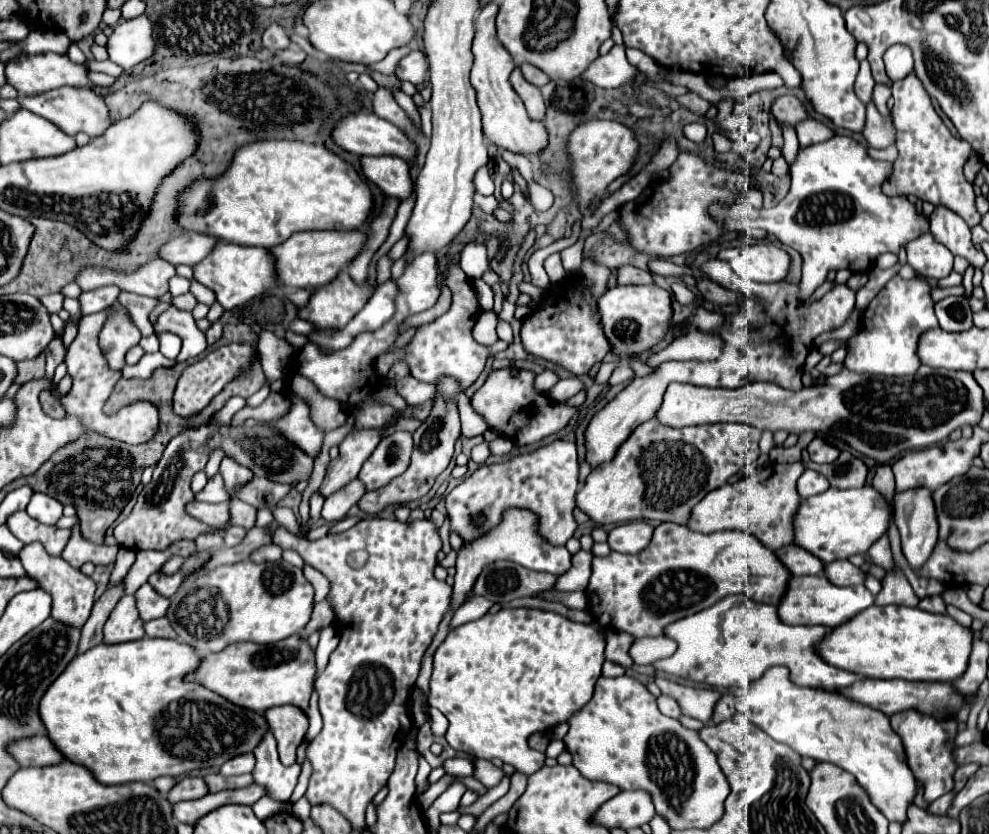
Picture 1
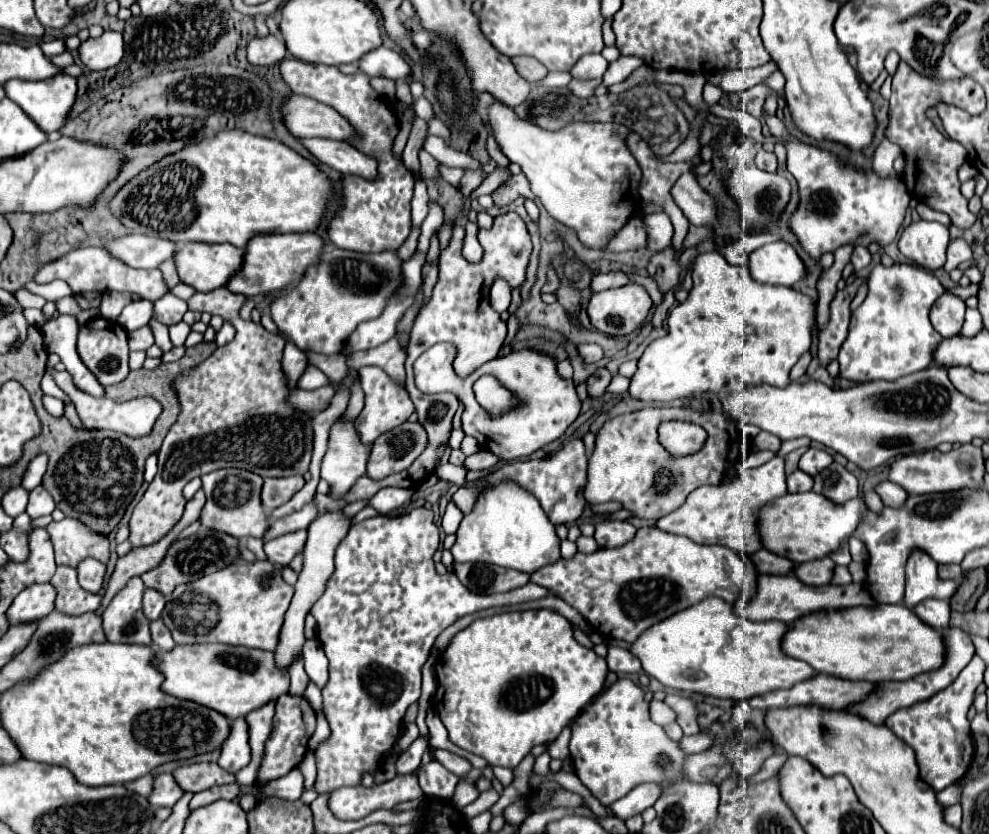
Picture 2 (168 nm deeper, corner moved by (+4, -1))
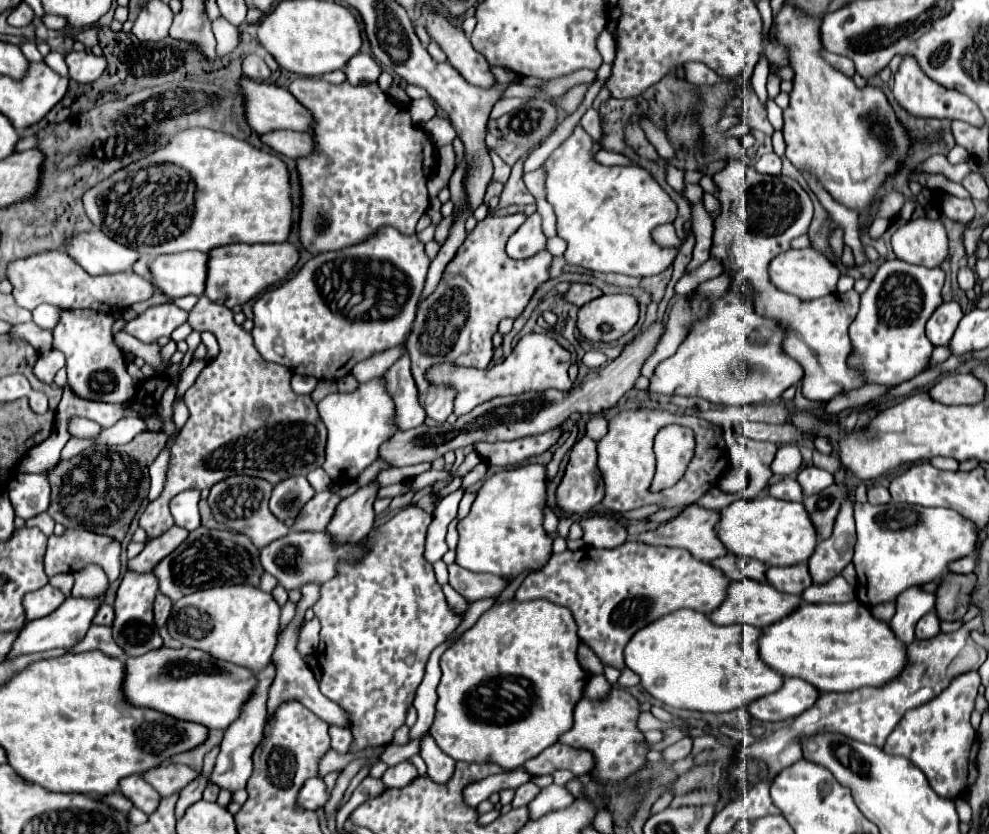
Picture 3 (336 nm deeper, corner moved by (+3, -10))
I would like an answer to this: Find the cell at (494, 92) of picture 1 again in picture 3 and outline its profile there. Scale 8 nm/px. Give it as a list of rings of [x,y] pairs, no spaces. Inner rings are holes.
[[[576,125],[572,135],[544,161],[542,169],[546,171],[546,201],[554,207],[558,237],[568,243],[564,253],[570,265],[578,265],[588,271],[598,273],[622,273],[632,277],[652,277],[670,267],[678,249],[654,245],[650,239],[650,231],[656,225],[672,223],[676,217],[676,203],[668,197],[668,193],[652,179],[652,175],[642,167],[606,167],[596,161],[592,151],[592,137]]]

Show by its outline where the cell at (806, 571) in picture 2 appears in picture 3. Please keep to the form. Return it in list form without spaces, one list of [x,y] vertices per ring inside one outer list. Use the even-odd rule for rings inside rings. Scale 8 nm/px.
[[[798,563],[796,567],[772,567],[768,569],[768,581],[776,585],[778,591],[790,595],[802,595],[804,589],[812,585],[812,575],[806,563]]]

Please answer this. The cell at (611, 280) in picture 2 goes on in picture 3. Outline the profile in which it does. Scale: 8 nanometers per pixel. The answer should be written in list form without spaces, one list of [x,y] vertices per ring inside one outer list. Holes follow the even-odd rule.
[[[572,283],[570,289],[568,289],[568,293],[566,293],[564,297],[566,297],[570,303],[582,307],[584,303],[588,303],[588,301],[600,297],[600,295],[604,295],[604,293],[602,293],[602,289],[598,289],[596,285],[588,285],[588,283]]]

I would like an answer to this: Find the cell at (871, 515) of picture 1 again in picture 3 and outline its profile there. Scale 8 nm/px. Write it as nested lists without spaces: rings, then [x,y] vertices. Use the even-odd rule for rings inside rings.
[[[770,495],[752,501],[736,501],[722,509],[722,519],[718,523],[718,535],[730,553],[752,557],[768,567],[786,567],[806,563],[822,541],[810,515],[802,503],[780,501]]]

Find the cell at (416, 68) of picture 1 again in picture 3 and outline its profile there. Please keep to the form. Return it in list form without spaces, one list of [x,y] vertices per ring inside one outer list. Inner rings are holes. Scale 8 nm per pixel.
[[[360,53],[348,63],[348,67],[344,71],[346,71],[346,77],[352,85],[360,85],[360,83],[378,81],[378,77],[382,73],[382,67],[372,55],[362,55]]]

